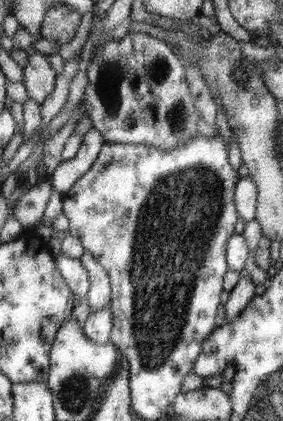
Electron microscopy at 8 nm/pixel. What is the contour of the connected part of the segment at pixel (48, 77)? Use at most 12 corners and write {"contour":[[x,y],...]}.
{"contour":[[29,54],[22,82],[28,98],[42,104],[58,76],[47,55]]}

